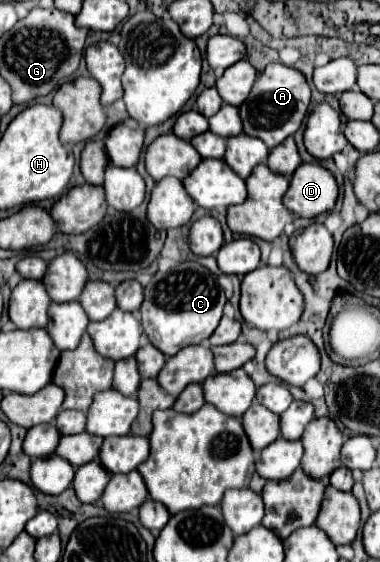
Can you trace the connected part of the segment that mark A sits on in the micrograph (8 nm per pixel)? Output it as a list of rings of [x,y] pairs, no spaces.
[[[268,64],[268,68],[258,74],[258,80],[254,82],[248,100],[240,106],[244,134],[264,140],[264,144],[268,144],[268,148],[272,150],[302,126],[302,120],[308,112],[308,104],[310,86],[304,74],[284,64]]]

